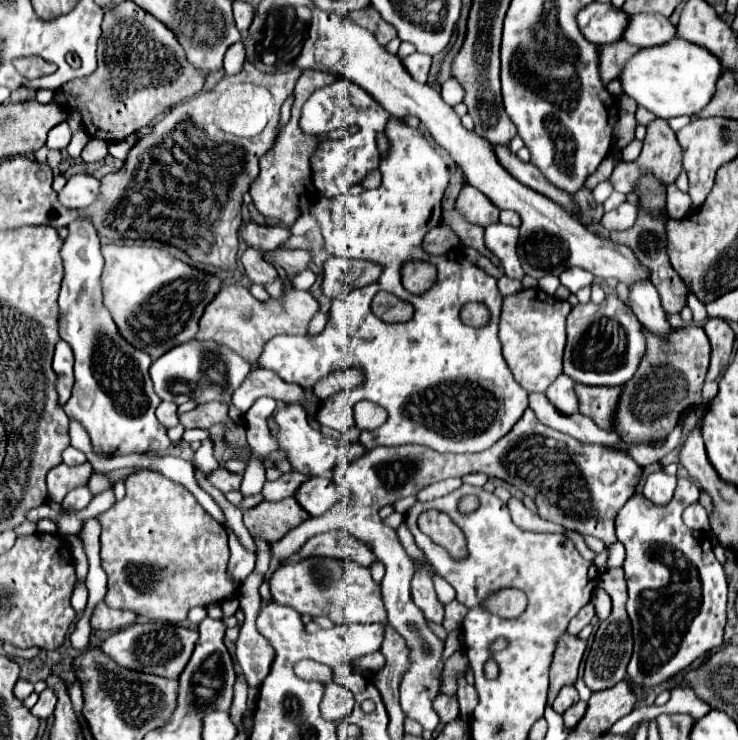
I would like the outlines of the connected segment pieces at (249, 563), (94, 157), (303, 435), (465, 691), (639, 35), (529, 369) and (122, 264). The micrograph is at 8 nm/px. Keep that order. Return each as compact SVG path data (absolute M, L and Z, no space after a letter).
M230 535L230 565L228 565L228 579L236 579L236 583L244 583L244 579L252 573L254 569L256 555L246 551L236 535Z
M90 139L90 143L82 151L82 159L86 163L98 163L108 155L108 143L104 139Z
M282 405L274 413L274 421L276 421L278 429L276 429L276 433L272 433L272 437L276 439L278 451L286 453L286 459L292 465L292 469L298 471L298 473L302 473L302 475L308 475L308 477L328 475L340 459L354 461L360 455L364 455L364 447L360 443L358 445L346 445L342 441L328 439L320 431L312 429L310 423L308 423L308 419L306 419L306 411L300 405Z
M458 677L456 697L458 697L458 703L460 703L460 717L468 721L470 715L472 715L472 709L476 707L478 695L476 695L476 689L472 685L468 685L464 677Z
M630 15L624 41L636 47L654 47L668 43L676 37L676 27L664 15Z
M524 289L516 295L504 297L500 317L500 343L504 359L514 379L528 391L544 393L548 385L562 373L562 351L566 345L566 317L570 303L546 295L540 289Z
M106 243L102 245L102 255L104 305L120 327L120 335L124 335L134 347L140 347L140 351L148 351L154 361L172 347L188 343L196 335L204 307L222 287L218 277L178 261L164 249Z

